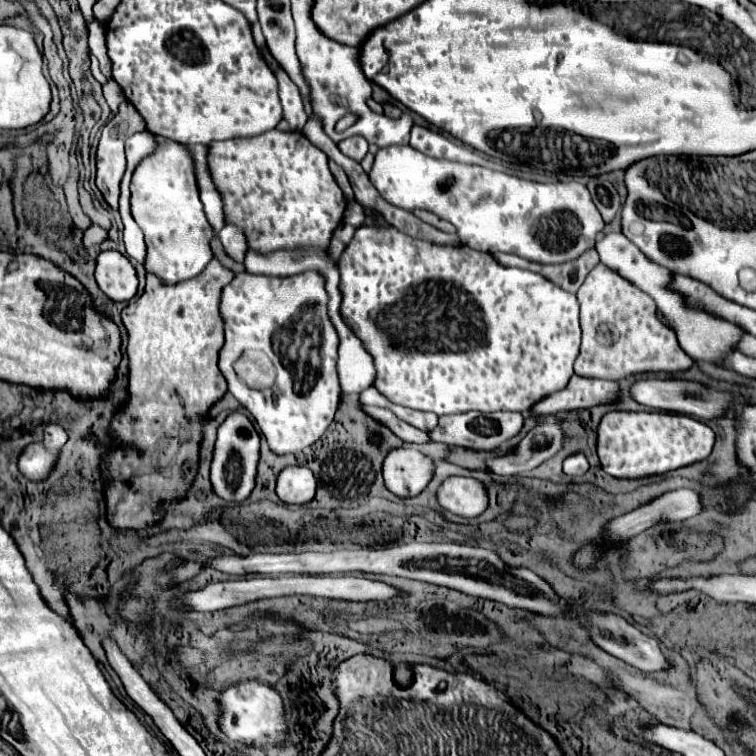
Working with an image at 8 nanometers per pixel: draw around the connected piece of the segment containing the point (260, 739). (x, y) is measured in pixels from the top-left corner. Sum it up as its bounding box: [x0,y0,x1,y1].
[219,682,289,750]

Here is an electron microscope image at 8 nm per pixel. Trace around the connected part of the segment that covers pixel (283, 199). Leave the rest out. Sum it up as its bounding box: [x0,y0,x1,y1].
[207,130,345,254]

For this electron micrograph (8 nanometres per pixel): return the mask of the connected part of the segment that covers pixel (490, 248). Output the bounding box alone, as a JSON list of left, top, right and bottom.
[369,146,605,264]

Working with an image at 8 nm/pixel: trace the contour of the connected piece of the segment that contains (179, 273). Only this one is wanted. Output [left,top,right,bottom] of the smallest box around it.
[131,136,213,286]

